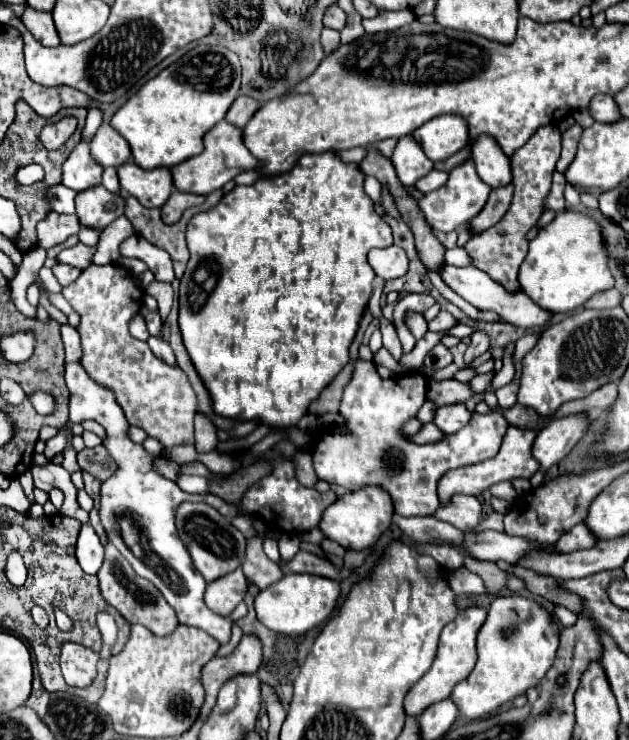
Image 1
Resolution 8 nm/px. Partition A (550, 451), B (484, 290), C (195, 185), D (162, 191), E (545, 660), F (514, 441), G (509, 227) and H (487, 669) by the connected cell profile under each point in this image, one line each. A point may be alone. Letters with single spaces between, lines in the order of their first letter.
A
B
C
D
E H
F
G

